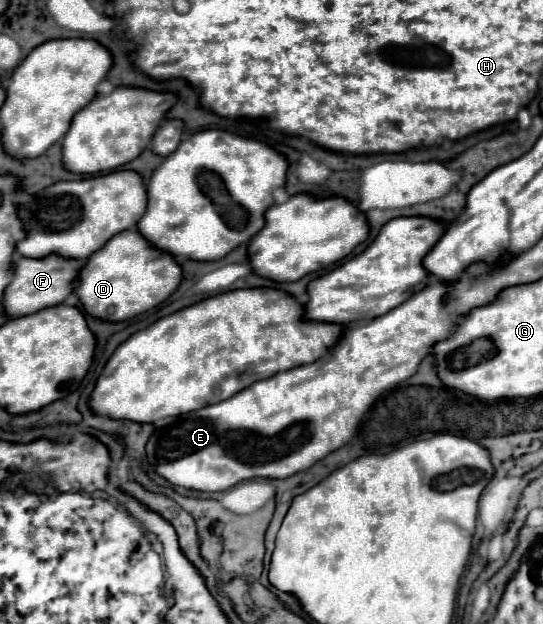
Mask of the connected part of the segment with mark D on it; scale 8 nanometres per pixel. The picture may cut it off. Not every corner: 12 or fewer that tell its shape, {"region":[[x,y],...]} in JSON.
{"region":[[124,230],[78,272],[86,314],[130,320],[180,284],[176,260]]}

